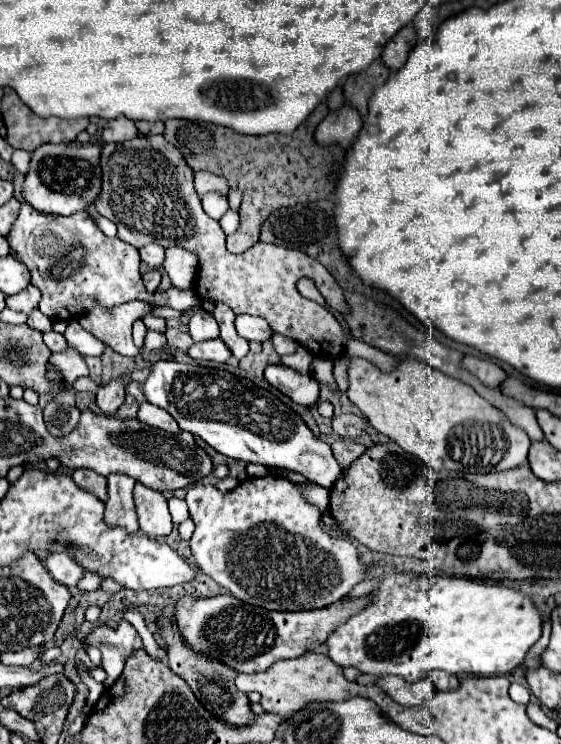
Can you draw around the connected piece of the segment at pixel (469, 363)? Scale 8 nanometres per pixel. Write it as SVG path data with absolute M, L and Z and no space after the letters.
M464 356L462 366L478 376L478 380L482 380L482 384L486 384L488 388L498 388L498 384L506 378L506 372L498 364L478 356Z

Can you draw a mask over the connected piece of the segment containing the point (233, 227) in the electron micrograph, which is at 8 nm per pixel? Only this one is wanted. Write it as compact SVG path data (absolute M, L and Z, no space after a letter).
M228 210L228 212L220 218L220 224L222 224L222 228L224 228L224 232L226 232L226 234L236 232L236 230L238 230L238 212Z

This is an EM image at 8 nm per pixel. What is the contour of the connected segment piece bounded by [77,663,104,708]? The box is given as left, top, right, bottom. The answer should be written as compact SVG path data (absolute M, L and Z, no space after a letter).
M81 663L77 664L79 668L79 676L83 683L85 683L89 688L89 696L87 698L86 704L93 708L99 700L100 696L104 692L104 686L97 683L88 673L87 667Z

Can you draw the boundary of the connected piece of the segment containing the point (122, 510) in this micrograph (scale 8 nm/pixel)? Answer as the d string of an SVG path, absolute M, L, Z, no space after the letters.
M114 474L108 476L108 502L104 512L106 526L114 528L120 526L128 534L138 532L138 518L134 512L134 500L132 500L132 488L136 480L130 480L130 476Z

